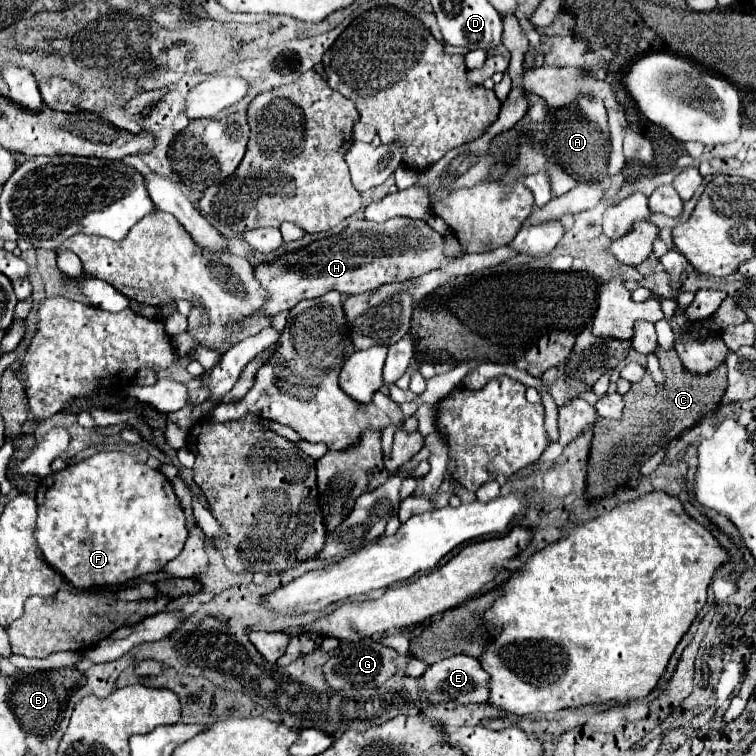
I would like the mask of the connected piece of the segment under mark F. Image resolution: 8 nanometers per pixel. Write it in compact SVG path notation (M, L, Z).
M99 452L91 458L85 458L77 464L71 464L59 472L53 472L51 476L45 476L41 482L39 482L39 488L37 488L37 530L35 530L35 540L37 540L37 546L39 550L43 552L47 564L51 568L55 568L57 572L61 572L75 588L79 590L85 590L85 588L91 588L95 584L103 586L103 584L123 584L127 580L133 580L133 578L139 578L143 574L153 574L153 572L163 572L163 568L167 566L167 562L171 562L173 558L177 558L185 546L185 540L187 540L187 528L185 528L185 516L183 516L183 510L181 510L181 504L171 488L171 482L159 472L159 470L153 470L149 468L147 464L139 464L131 454L127 452Z

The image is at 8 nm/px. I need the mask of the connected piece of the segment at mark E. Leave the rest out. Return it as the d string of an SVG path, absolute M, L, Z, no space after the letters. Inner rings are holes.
M451 656L447 660L441 660L437 664L431 664L427 672L419 678L421 686L427 694L427 702L439 704L439 702L459 702L459 704L469 704L469 702L487 702L489 696L489 676L483 672L481 664L477 658L471 656Z

